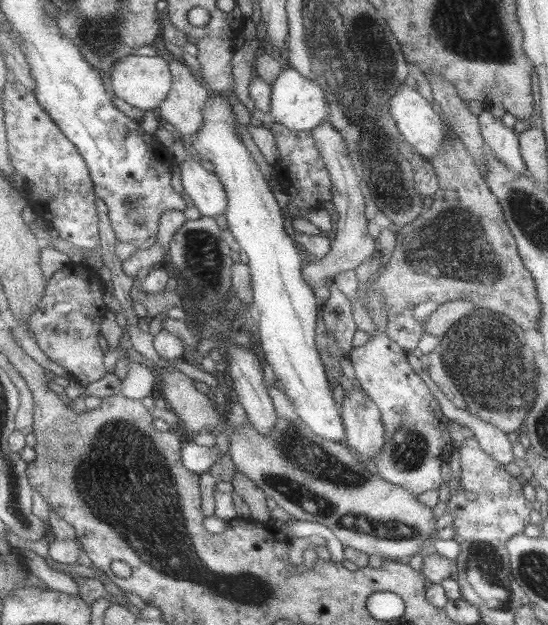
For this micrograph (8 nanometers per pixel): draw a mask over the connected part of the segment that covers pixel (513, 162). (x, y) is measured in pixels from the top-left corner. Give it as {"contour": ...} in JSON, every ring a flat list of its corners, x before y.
{"contour":[[487,108,477,114,477,120,480,135,495,156,519,176,529,176,519,152,517,133,504,126,501,118,493,117]]}

